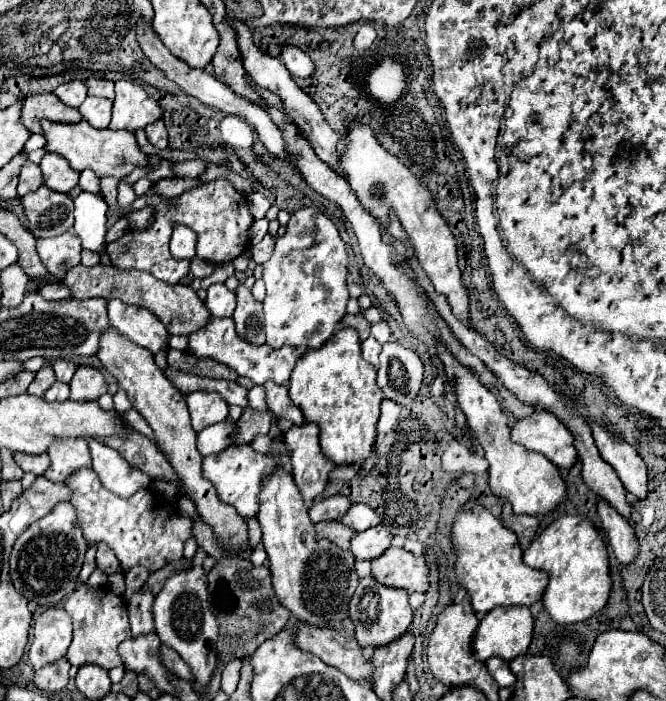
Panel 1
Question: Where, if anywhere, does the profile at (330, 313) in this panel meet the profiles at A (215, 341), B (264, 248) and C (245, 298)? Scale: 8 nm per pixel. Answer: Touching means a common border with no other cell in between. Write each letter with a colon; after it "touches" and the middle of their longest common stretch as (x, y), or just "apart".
A: touches (281, 347)
B: touches (272, 254)
C: touches (263, 323)

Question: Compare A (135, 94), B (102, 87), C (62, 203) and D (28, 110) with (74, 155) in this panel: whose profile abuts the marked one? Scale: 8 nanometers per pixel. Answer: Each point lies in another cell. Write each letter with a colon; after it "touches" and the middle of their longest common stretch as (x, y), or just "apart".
A: touches (121, 129)
B: apart
C: apart
D: touches (57, 122)

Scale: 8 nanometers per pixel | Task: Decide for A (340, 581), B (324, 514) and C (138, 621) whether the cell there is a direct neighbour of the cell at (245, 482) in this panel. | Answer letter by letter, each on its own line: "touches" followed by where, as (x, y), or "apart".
A: touches (258, 490)
B: apart
C: apart

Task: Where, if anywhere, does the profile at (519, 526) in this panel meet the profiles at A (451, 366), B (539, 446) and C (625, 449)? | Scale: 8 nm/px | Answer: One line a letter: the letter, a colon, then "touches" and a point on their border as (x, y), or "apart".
A: touches (520, 513)
B: apart
C: apart

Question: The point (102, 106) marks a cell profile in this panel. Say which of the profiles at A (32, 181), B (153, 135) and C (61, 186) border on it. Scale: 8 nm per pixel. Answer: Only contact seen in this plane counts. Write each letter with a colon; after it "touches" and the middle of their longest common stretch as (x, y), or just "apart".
A: apart
B: apart
C: apart

